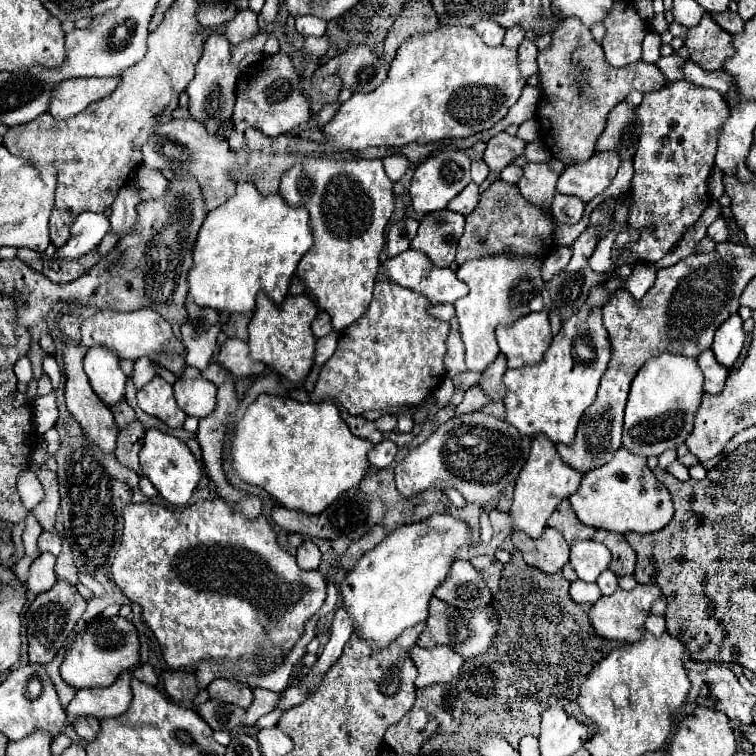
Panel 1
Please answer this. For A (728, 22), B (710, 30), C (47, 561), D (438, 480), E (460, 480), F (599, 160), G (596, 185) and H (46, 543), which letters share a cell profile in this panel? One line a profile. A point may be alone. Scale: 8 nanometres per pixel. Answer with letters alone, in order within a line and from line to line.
A
B
C
D E
F G
H

